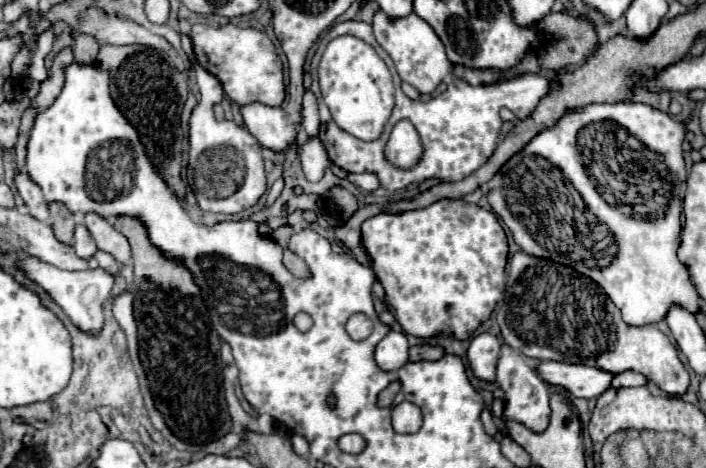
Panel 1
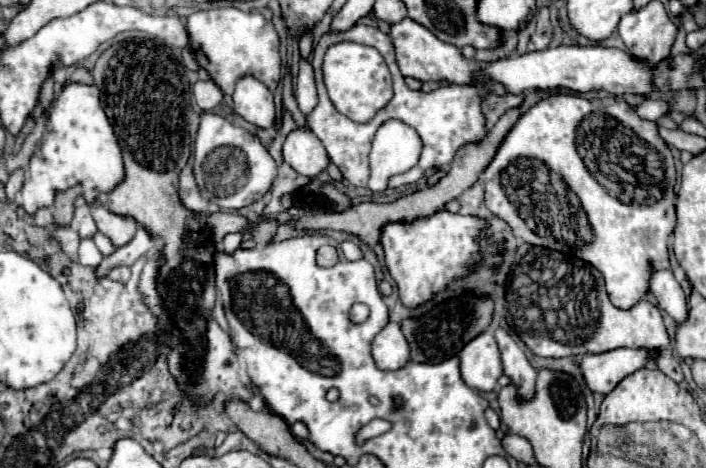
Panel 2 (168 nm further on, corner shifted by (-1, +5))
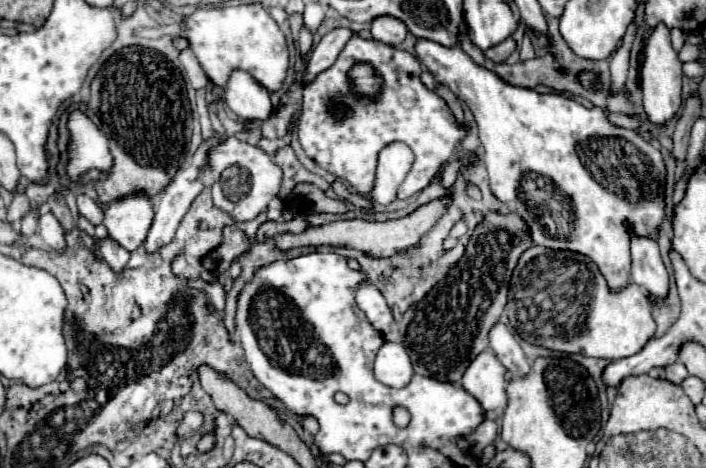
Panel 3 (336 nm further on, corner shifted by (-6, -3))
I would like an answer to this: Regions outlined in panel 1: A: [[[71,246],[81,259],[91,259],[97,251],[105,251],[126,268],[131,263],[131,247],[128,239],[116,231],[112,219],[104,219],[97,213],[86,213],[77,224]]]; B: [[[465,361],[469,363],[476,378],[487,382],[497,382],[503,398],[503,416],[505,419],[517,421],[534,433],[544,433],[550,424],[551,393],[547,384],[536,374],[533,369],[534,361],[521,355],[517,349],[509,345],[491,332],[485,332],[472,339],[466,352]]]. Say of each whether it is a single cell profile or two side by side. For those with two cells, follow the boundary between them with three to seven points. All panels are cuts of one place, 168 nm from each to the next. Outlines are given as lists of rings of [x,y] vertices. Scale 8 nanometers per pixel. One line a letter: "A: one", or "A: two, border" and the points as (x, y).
A: two, border (80, 222), (87, 229), (99, 250)
B: two, border (504, 343), (497, 359), (495, 380)

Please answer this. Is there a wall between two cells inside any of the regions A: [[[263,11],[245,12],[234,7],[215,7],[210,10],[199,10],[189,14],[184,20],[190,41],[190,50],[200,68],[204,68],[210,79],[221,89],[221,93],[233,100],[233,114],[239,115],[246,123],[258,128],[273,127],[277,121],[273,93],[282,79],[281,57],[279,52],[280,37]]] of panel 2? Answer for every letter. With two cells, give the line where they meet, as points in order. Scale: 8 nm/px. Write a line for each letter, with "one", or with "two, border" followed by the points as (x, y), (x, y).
A: two, border (271, 91), (252, 74), (247, 73), (235, 83), (230, 97)

